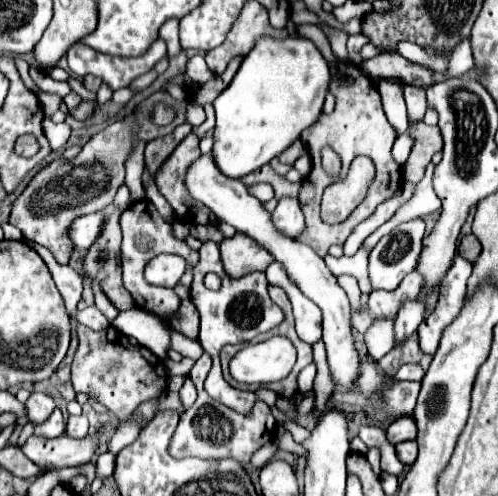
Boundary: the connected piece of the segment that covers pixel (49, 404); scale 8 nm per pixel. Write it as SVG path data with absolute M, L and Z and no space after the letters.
M31 392L29 400L25 402L25 408L27 408L29 420L35 422L35 424L41 424L41 422L45 422L45 420L51 416L51 412L55 410L55 402L53 402L53 398L47 396L47 394Z

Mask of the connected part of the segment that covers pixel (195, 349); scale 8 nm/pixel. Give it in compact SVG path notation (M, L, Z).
M173 332L173 336L171 336L171 348L177 350L181 356L187 356L187 358L193 358L193 360L197 360L203 354L201 344L197 340L191 340L191 338L183 336L181 332Z

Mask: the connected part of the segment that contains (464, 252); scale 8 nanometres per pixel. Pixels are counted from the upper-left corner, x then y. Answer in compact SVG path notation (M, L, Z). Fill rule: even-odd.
M467 234L461 238L461 244L457 250L459 250L459 256L463 256L469 262L475 262L477 256L481 254L481 244L473 234Z

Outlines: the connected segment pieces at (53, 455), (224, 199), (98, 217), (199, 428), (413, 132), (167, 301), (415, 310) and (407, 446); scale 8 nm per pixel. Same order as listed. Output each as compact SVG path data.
M101 430L85 436L81 440L59 436L59 438L41 438L29 436L21 446L21 452L29 456L35 464L43 464L47 468L65 468L65 466L81 466L91 462L95 450L99 448Z
M203 154L195 164L191 164L187 178L185 178L187 190L195 200L205 204L221 222L231 224L237 232L243 232L251 236L261 248L265 248L275 262L279 262L291 282L307 296L311 298L321 310L323 310L323 342L327 348L327 362L335 380L337 390L353 390L353 382L357 376L357 350L353 346L353 334L349 324L349 300L345 290L339 286L337 276L327 268L325 260L307 244L285 236L279 228L275 228L271 214L265 210L263 202L259 202L255 196L249 194L247 186L239 180L227 178L215 164L213 154Z
M95 212L73 220L73 224L69 226L69 238L77 250L87 250L95 242L95 238L101 232L103 218L105 218L103 212Z
M203 354L193 370L189 372L191 380L197 386L197 400L191 408L187 408L181 414L177 432L171 440L171 448L169 452L175 458L185 458L185 456L197 456L197 458L205 458L205 460L219 460L219 458L235 458L243 464L249 464L253 452L257 452L267 440L273 438L273 430L271 430L271 410L265 402L257 402L253 412L249 416L237 414L231 408L219 404L217 400L213 400L205 390L203 390L203 380L207 378L207 372L211 370L211 356Z
M417 122L409 126L407 134L413 138L413 148L403 168L405 168L407 180L417 184L423 178L425 166L431 162L431 156L443 148L443 140L441 140L439 128L427 126L425 122Z
M139 200L133 202L123 214L121 214L121 230L123 230L123 244L121 244L121 264L123 264L123 286L127 288L127 292L133 296L133 300L137 302L137 306L153 312L153 314L161 314L163 318L167 318L171 312L175 312L179 308L179 296L169 290L169 288L161 288L161 286L153 286L145 280L143 270L147 266L147 262L163 252L169 254L179 254L187 260L189 266L195 266L195 260L199 260L199 253L195 251L185 242L173 238L171 234L171 224L165 222L161 218L161 214L157 212L157 208L149 202L149 200Z
M403 300L395 320L395 344L399 346L425 320L425 300Z
M409 440L409 442L399 442L397 446L397 456L399 456L399 460L403 462L403 464L407 464L407 466L411 466L413 462L415 462L415 452L417 452L417 444L415 444L415 440Z

